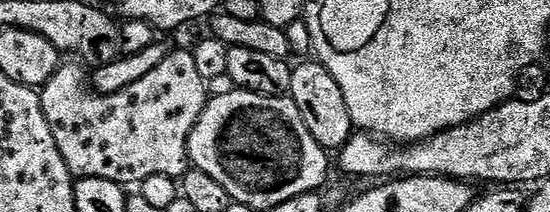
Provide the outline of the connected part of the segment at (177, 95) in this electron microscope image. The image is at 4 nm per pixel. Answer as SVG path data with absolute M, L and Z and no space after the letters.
M187 49L168 52L167 57L149 71L149 75L141 75L137 83L129 83L129 87L109 94L92 91L85 80L85 73L83 77L84 70L79 69L67 63L60 64L55 74L41 86L39 93L49 131L53 131L57 151L61 151L61 159L65 159L72 178L96 177L115 181L122 187L130 187L134 181L135 184L141 183L149 179L149 175L182 178L189 169L187 144L191 132L209 100L203 73L194 55Z

